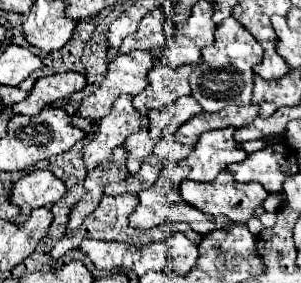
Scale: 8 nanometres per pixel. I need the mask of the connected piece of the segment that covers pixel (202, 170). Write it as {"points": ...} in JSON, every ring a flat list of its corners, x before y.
{"points":[[221,128,201,134,193,152,183,160,191,172,189,178,195,182,211,182,229,164,241,162,247,154,239,148,233,138,235,128]]}

